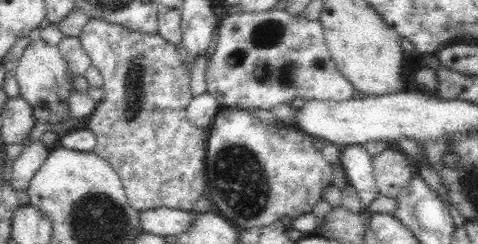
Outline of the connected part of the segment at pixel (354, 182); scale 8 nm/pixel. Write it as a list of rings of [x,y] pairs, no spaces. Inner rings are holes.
[[[361,145],[341,147],[339,164],[347,175],[347,183],[360,196],[362,205],[367,210],[370,202],[379,196],[373,174],[372,158]]]

